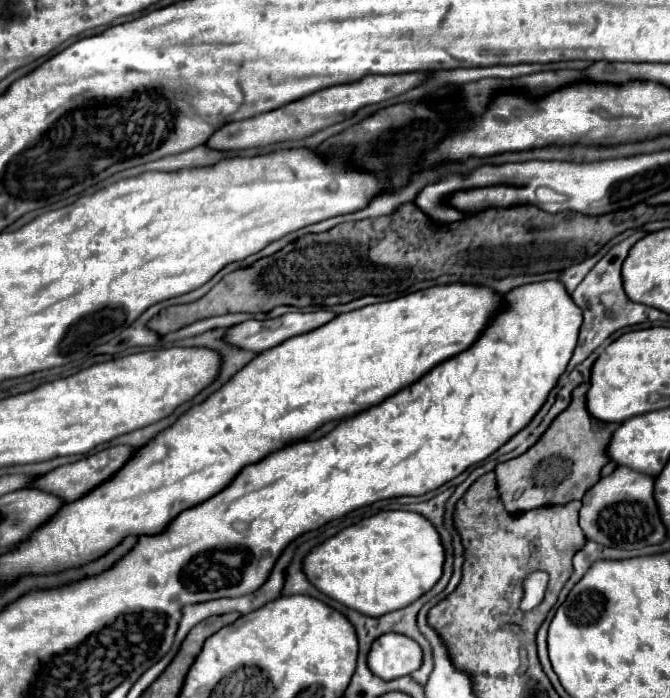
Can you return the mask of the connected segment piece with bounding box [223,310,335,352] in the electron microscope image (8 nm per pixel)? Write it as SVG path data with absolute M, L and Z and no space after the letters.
M319 310L319 312L311 312L311 314L289 312L279 318L271 318L271 320L263 320L263 322L245 320L241 324L229 326L223 340L229 346L235 346L239 350L263 352L263 350L269 350L269 348L285 342L287 338L311 332L311 330L327 324L333 318L335 318L333 312Z

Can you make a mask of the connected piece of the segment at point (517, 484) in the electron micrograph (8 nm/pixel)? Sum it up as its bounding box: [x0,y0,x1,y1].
[495,384,617,514]

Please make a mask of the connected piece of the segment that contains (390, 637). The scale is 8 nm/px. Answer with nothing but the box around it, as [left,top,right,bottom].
[367,634,421,680]

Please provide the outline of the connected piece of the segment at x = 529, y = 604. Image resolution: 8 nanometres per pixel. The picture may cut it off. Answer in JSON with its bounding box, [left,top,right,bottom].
[521,574,547,610]

